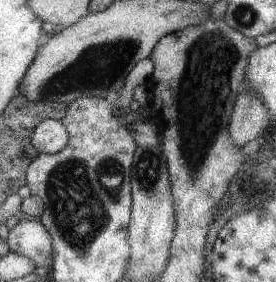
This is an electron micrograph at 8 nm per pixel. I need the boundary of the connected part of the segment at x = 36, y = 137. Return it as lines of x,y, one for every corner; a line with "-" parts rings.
44,119
31,134
31,143
38,154
58,152
68,141
67,126
60,119

